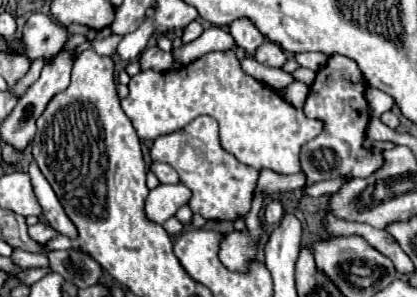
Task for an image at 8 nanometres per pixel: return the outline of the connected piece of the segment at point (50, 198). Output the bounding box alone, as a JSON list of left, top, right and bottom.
[29,161,77,239]

